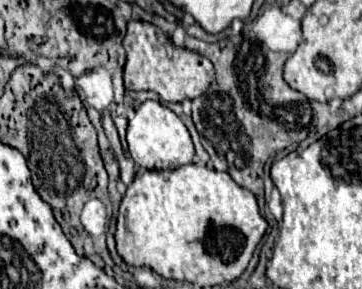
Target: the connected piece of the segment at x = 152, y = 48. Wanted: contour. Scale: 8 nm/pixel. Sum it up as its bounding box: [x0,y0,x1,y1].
[123,20,215,102]

